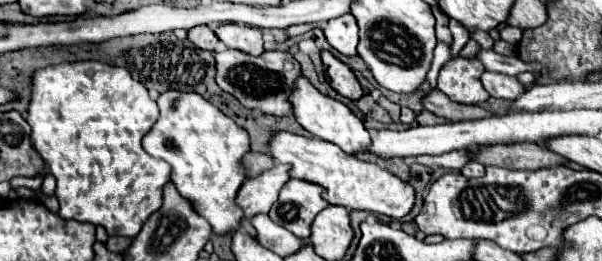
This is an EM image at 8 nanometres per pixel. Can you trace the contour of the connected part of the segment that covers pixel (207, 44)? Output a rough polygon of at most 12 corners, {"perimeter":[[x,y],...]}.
{"perimeter":[[208,26],[188,30],[188,40],[214,52],[218,38]]}

